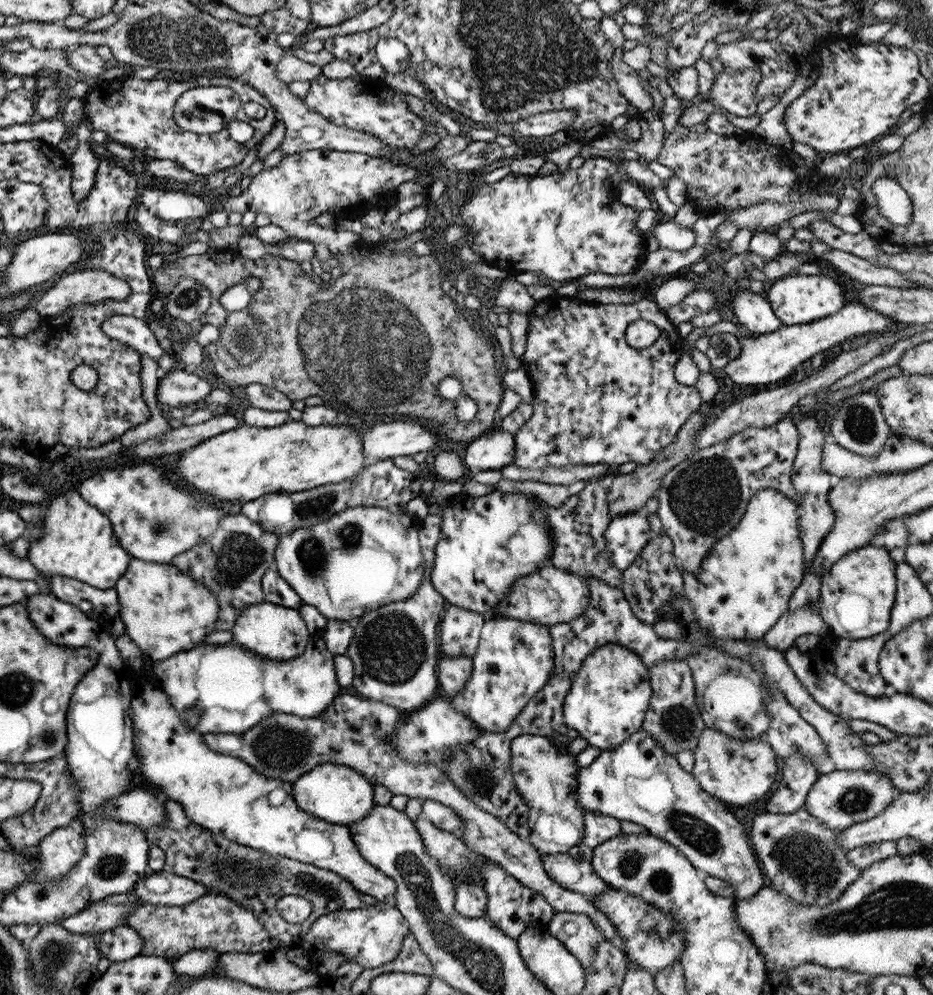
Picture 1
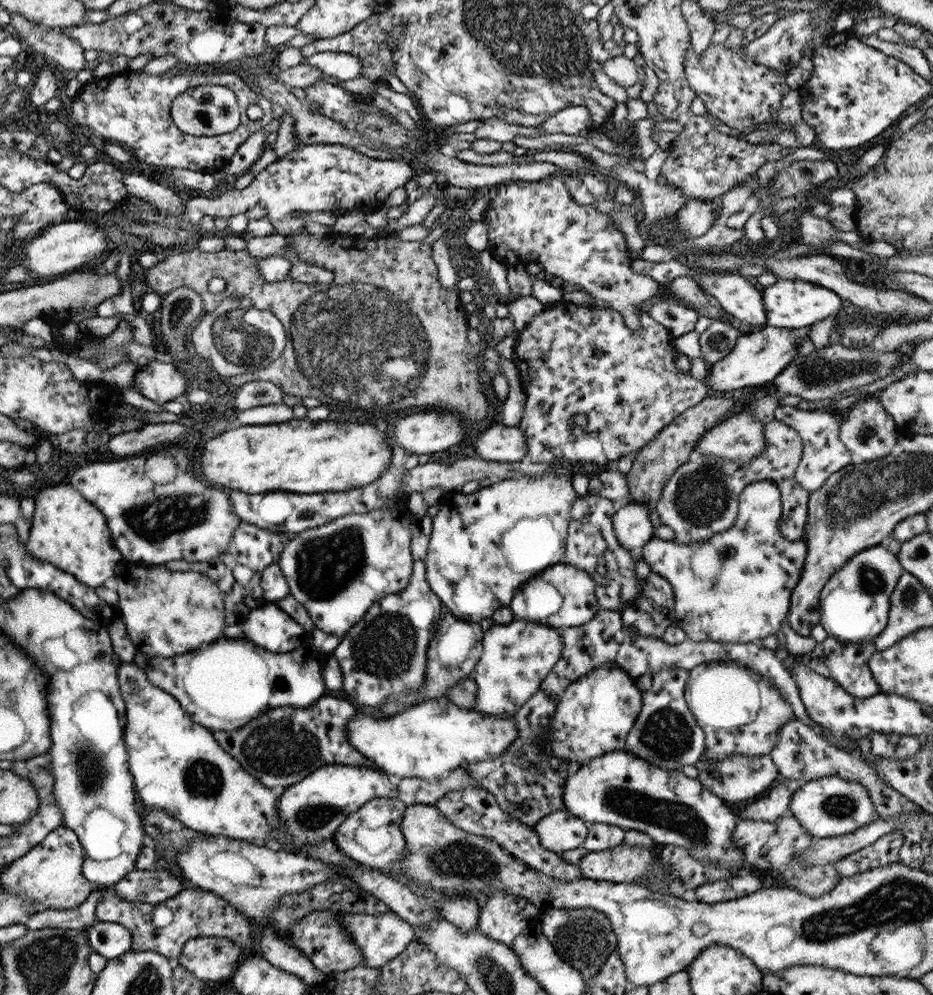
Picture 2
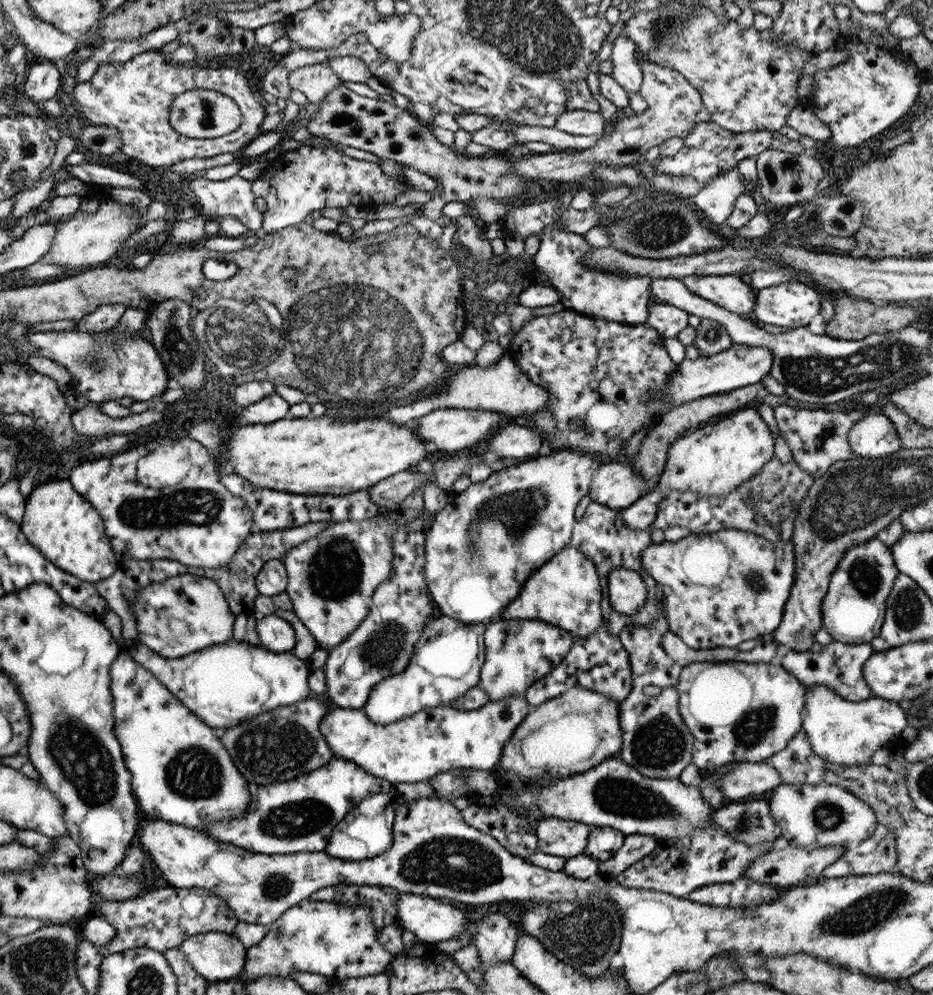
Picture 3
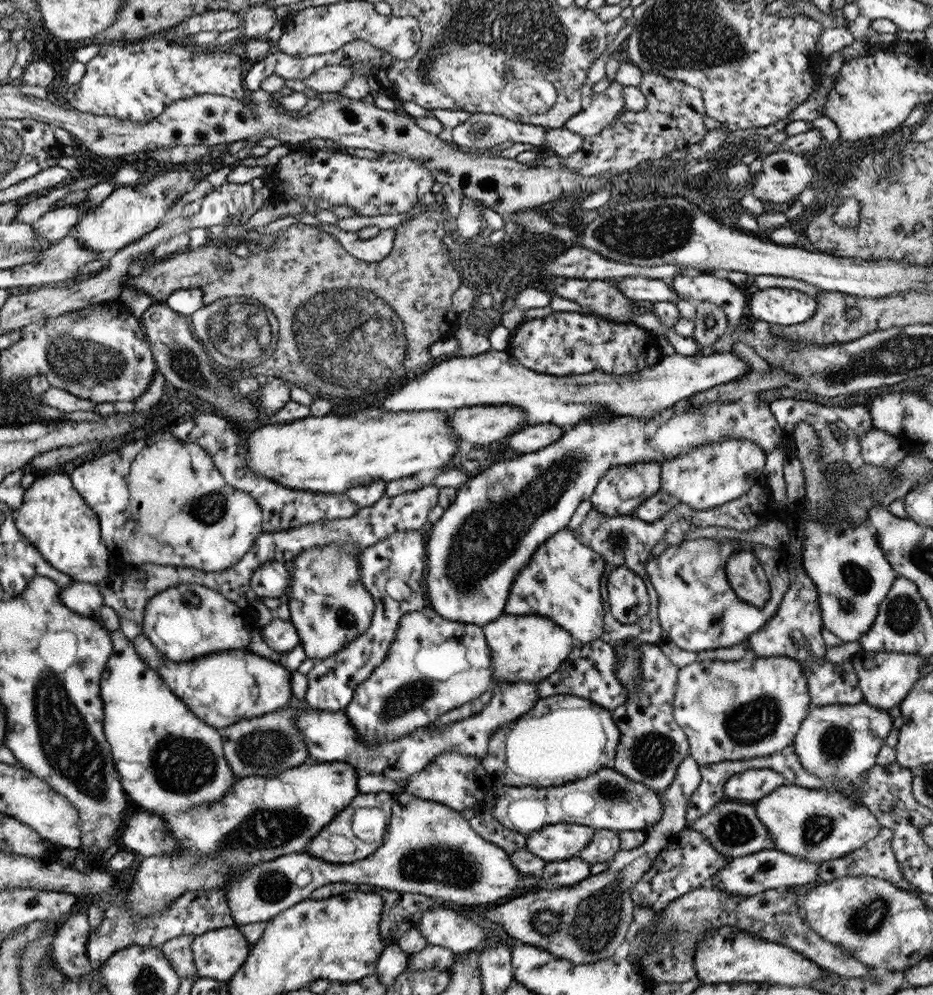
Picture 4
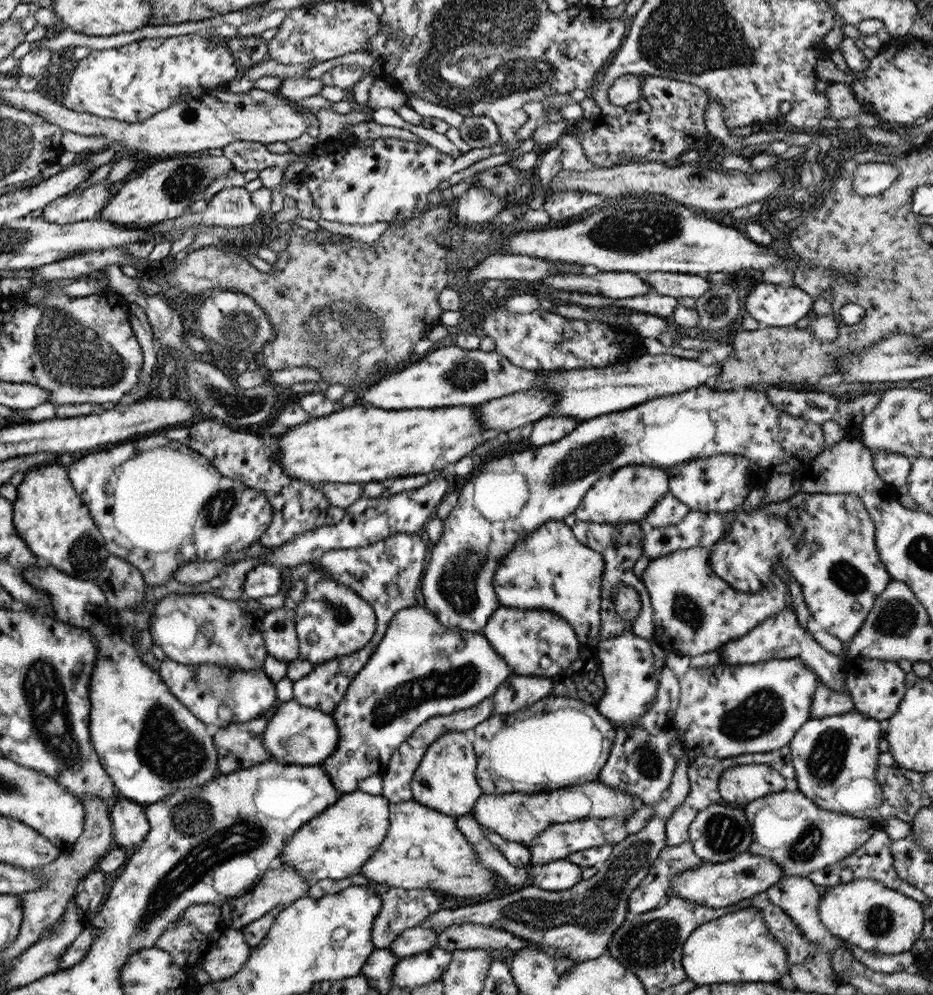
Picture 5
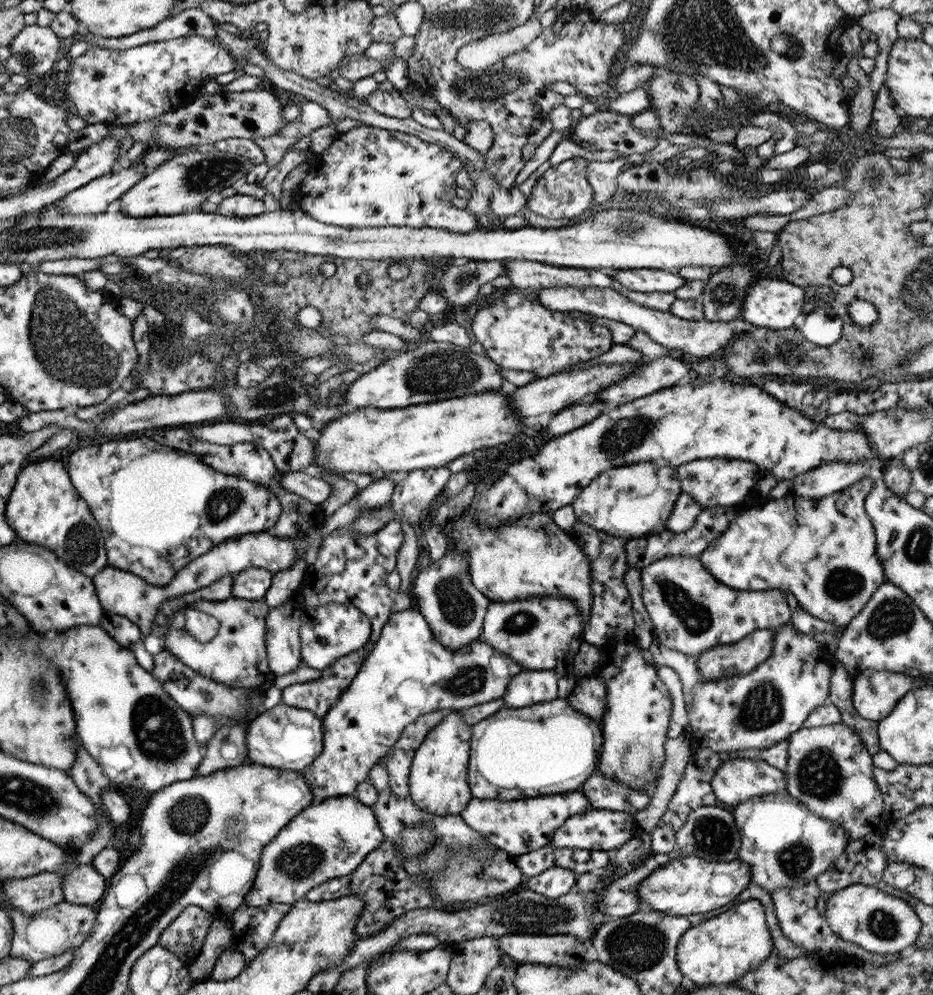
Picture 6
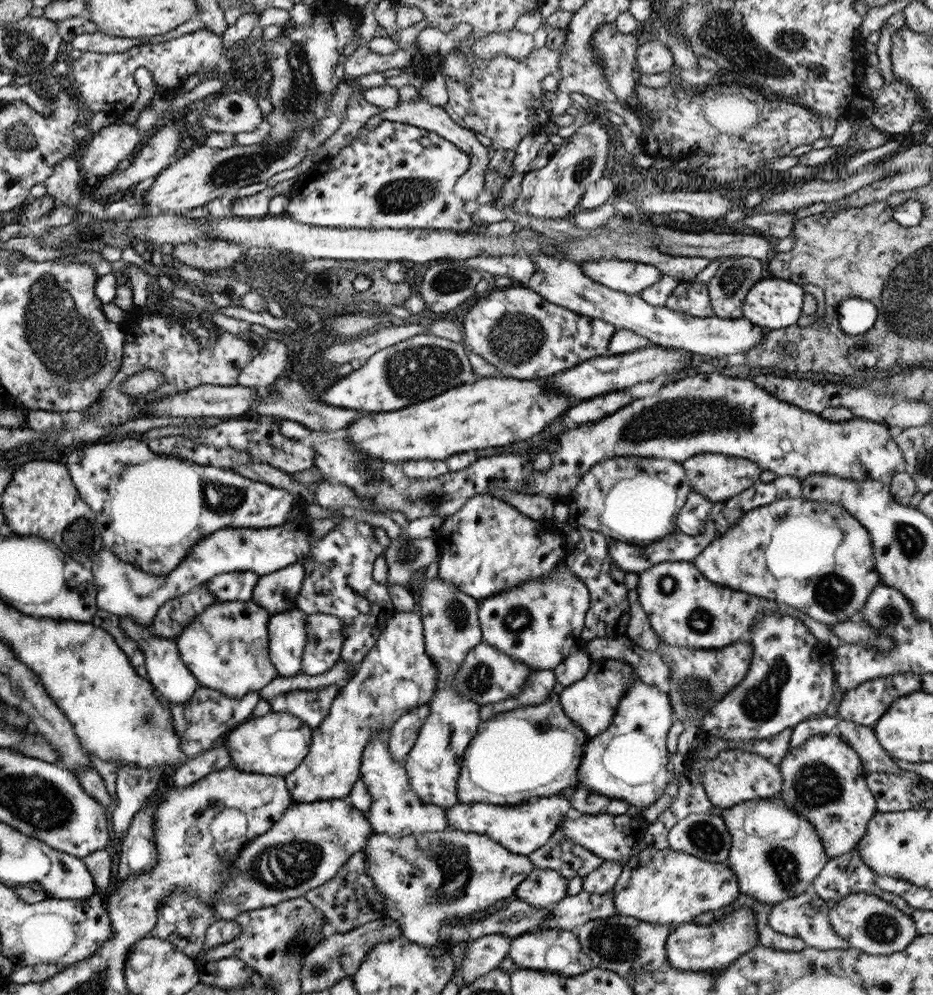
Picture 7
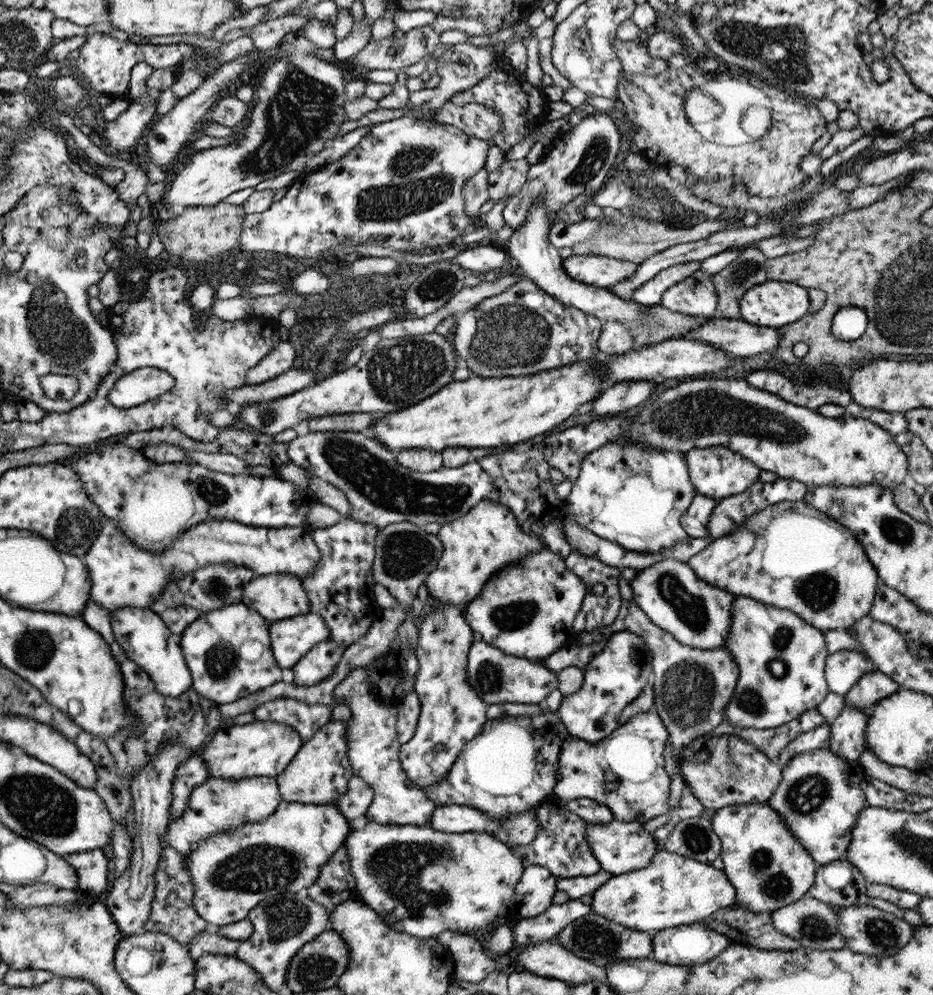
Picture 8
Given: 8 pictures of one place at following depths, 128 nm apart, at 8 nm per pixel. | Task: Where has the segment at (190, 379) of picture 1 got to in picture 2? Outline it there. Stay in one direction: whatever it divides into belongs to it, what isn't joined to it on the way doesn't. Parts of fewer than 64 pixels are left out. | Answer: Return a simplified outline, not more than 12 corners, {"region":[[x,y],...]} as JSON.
{"region":[[143,359],[134,390],[159,405],[190,383],[173,362]]}

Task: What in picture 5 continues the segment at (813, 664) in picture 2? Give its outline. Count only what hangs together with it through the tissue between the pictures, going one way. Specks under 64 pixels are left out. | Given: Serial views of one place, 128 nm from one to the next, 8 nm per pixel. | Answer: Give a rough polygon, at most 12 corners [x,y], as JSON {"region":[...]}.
{"region":[[817,682],[810,718],[853,710],[850,694],[839,694]]}

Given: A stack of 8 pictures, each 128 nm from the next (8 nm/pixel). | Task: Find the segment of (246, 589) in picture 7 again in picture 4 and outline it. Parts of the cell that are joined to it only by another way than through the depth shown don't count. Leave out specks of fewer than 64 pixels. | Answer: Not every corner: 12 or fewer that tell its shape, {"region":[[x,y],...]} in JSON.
{"region":[[268,561],[251,573],[258,598],[278,598],[290,582],[283,563]]}

